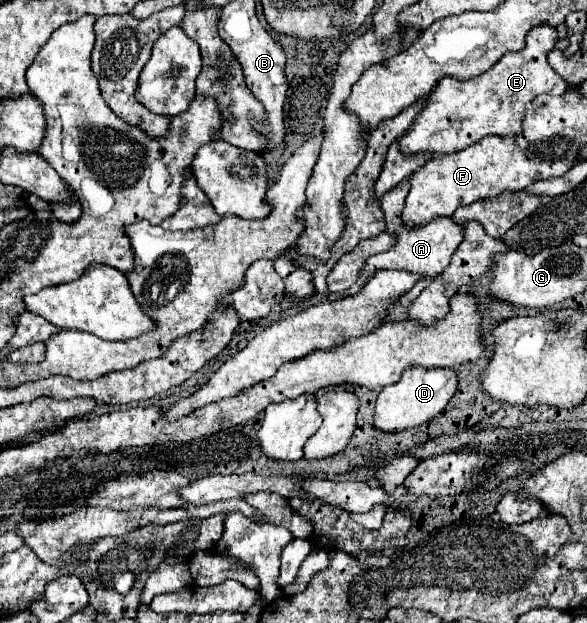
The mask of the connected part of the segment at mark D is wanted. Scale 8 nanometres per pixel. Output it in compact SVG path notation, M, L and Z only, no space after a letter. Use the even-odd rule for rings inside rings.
M413 366L403 372L401 380L383 388L375 406L375 428L385 432L399 432L405 428L421 426L437 416L457 392L457 374L449 368L423 368Z

